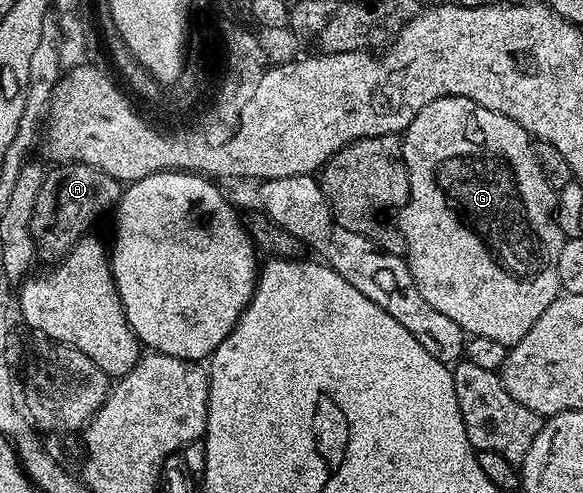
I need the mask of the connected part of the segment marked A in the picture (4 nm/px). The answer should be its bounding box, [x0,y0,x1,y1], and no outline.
[30,165,123,262]

